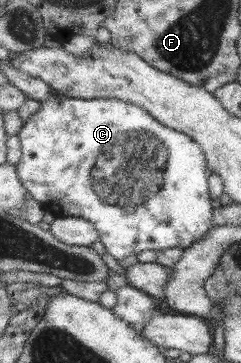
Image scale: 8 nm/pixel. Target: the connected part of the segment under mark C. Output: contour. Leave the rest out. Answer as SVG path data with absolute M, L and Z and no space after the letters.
M53 95L36 112L31 120L24 123L18 132L22 144L23 156L16 164L21 182L28 188L35 200L38 200L47 212L51 212L55 217L77 217L84 218L95 224L100 232L100 241L105 246L107 252L118 262L131 256L138 255L144 250L163 250L166 248L181 248L181 252L195 244L197 240L203 238L214 226L212 224L213 199L210 195L210 173L208 168L208 156L204 148L192 137L177 129L169 128L161 121L153 118L143 108L131 104L124 100L100 99L87 100L81 97L68 97L67 95Z

